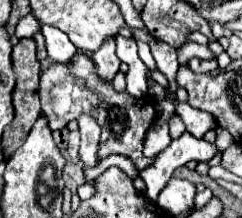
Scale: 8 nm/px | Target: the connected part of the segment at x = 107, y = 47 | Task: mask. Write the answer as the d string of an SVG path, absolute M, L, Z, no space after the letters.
M107 39L107 43L103 43L103 47L93 53L93 63L97 77L105 83L111 83L121 65L121 61L115 55L115 39Z

